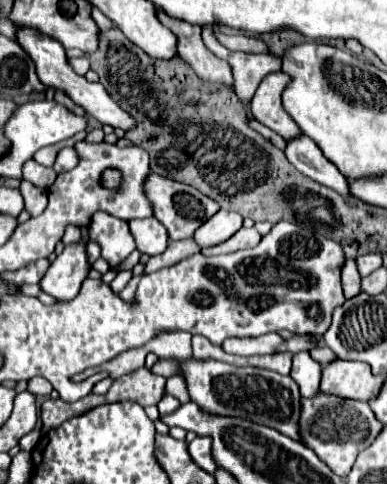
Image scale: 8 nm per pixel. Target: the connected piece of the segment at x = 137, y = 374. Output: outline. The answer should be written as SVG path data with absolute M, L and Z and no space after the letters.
M138 369L128 375L122 375L114 379L112 387L104 395L86 395L84 399L72 403L74 415L80 415L92 407L104 405L104 403L116 403L116 401L134 401L142 407L158 405L158 401L166 395L164 389L164 377L156 377L148 373L148 369Z

